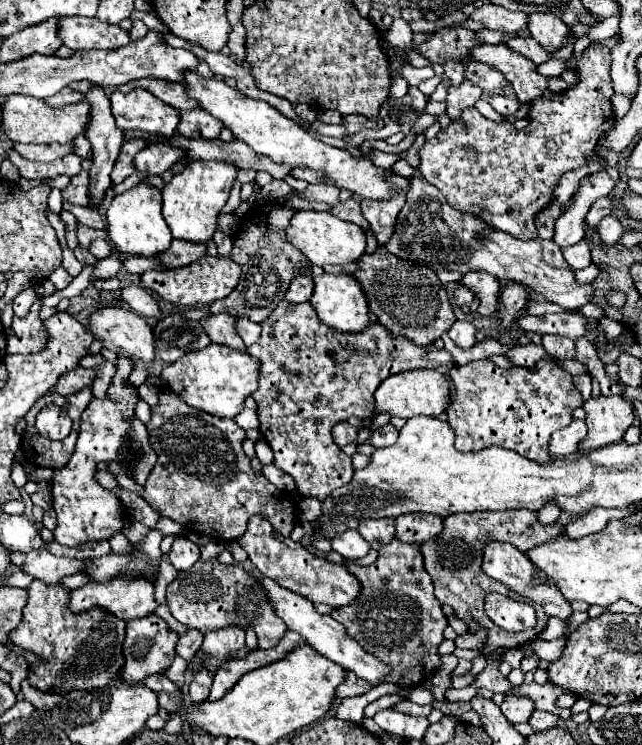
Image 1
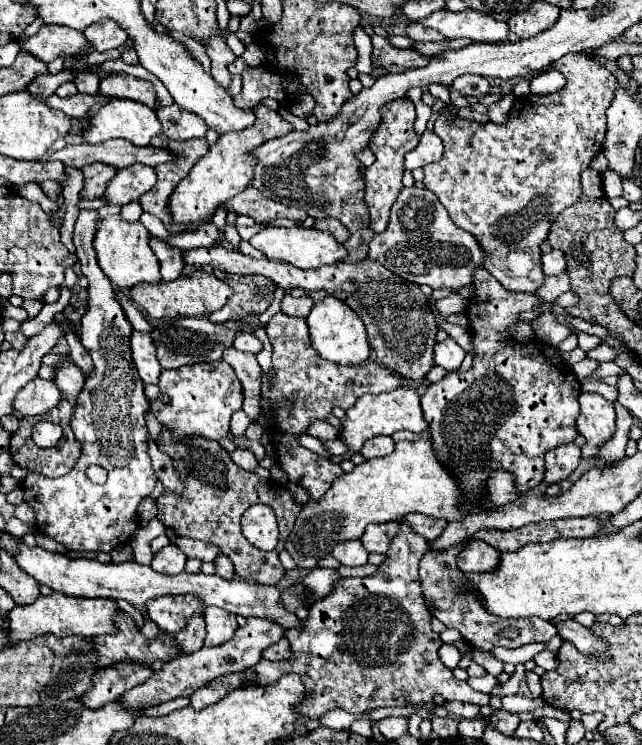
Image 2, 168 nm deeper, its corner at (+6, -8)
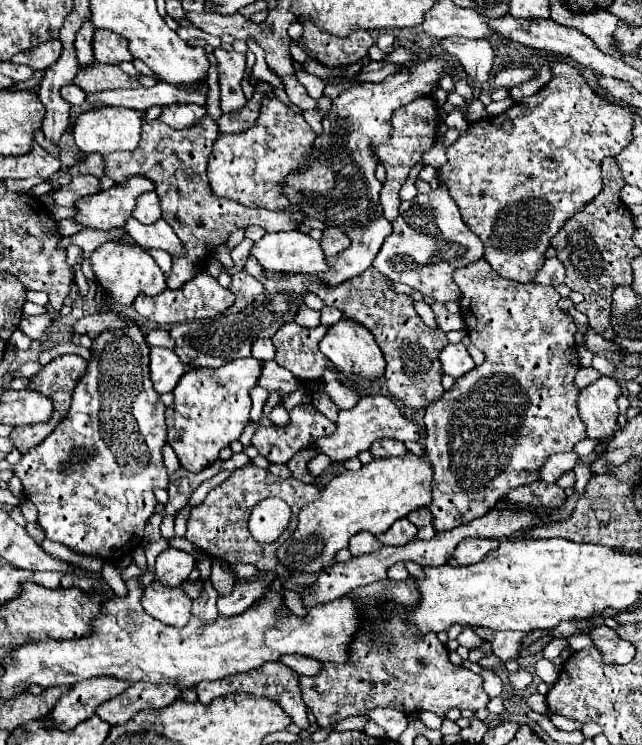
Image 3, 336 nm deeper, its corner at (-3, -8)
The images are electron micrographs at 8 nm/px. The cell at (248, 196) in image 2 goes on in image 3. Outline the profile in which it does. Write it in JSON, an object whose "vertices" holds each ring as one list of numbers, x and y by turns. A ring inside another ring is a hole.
{"vertices":[[204,117,202,125,194,125,184,131,174,131,166,127,162,121,148,121,142,127,142,141,134,151,118,151,104,157,106,175,110,175,116,183,124,181,132,173,142,173,156,183,156,195,160,199,162,217,174,229,174,233,182,239,186,253,178,259,172,259,172,273,166,275,166,285,170,289,182,287,196,273,194,267,200,267,200,261,212,253,228,235,240,227,260,225,266,231,286,231,294,229,292,213,286,209,264,209,264,207,248,207,232,199,214,197,210,193,206,181,206,163,212,153,212,145,218,137,218,125]]}

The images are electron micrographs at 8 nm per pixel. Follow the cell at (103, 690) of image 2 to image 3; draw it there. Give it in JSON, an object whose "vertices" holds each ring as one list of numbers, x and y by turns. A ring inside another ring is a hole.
{"vertices":[[92,677,72,687,56,703,52,717,60,729,72,729,78,721,84,721,94,715,98,705,126,691,130,683,118,681,118,677]]}

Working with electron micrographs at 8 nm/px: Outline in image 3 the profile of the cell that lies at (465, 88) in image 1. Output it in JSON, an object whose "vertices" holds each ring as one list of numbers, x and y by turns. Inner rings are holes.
{"vertices":[[446,37,440,41,440,47,458,57,464,65,468,77,476,83,486,83,492,75,494,51,486,39,468,39,468,37]]}

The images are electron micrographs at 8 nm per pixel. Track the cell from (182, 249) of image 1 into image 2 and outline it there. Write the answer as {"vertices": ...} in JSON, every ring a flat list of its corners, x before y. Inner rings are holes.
{"vertices":[[219,245,219,247,209,247,209,249,185,251,185,261,211,265,213,269,221,269,225,273,263,275,285,291,295,289,295,287,305,289,305,291,323,289,329,295,337,297,339,301,345,301,345,305,357,311,357,315,363,319,369,345,375,351,379,365,393,369,401,377,415,383,415,387,423,383,425,375,433,367,437,323,435,323,435,315,429,309,427,297,421,293,421,289,415,283,405,283,401,277,397,277,395,273,387,271,383,265,371,259,365,259,359,263,333,263,321,269,303,271,289,263,275,263,275,261,265,261,265,259,257,261,243,253,237,253,233,249,225,249]]}

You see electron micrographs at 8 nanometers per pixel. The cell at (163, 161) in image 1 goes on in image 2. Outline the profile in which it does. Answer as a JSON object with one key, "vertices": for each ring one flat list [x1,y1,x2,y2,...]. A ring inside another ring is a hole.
{"vertices":[[133,163,115,173,101,199,109,205,127,205,131,201,137,201,143,193,147,193,155,185,155,181,157,175,153,167]]}

